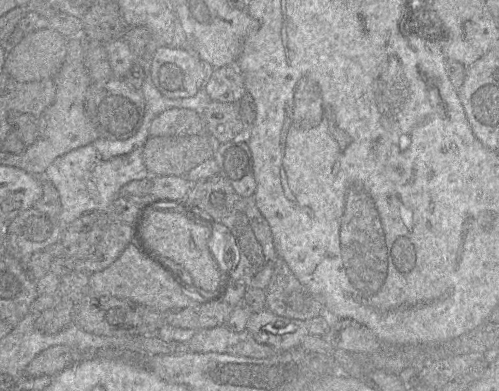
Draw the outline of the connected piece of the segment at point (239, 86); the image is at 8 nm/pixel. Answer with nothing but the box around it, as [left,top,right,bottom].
[205,65,246,103]

